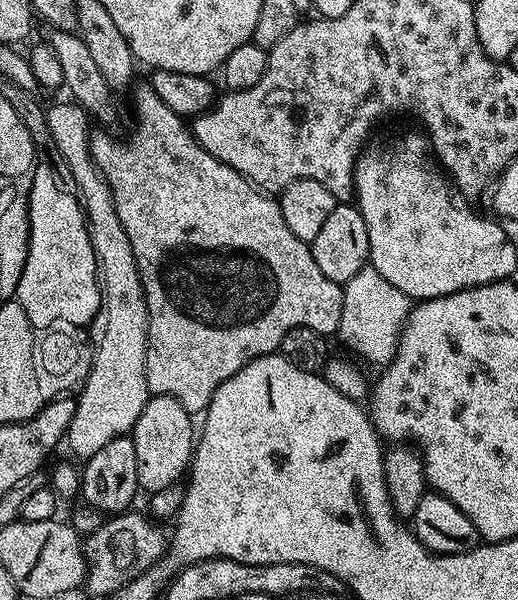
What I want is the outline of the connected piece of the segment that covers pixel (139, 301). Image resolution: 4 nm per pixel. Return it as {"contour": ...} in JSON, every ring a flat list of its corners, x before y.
{"contour":[[72,100,59,102,56,106,48,105,46,111,49,132,53,132,53,140,57,140,62,165,83,207,87,220,87,231,95,253,95,266,99,270,100,308,89,326,89,331,91,331,89,338,93,343,94,358,91,370,87,374,87,380,78,391,73,420,65,432,65,446,76,454,74,455,76,459,86,460,93,456,93,452,101,452,101,448,105,448,109,440,130,435,147,403,149,397,147,392,147,305,137,260,133,256,133,244,129,244,129,236,125,236,125,228,121,228,121,220,117,220,113,192,107,181,103,179,102,172,95,167,95,161,91,159,92,119,78,103]]}

